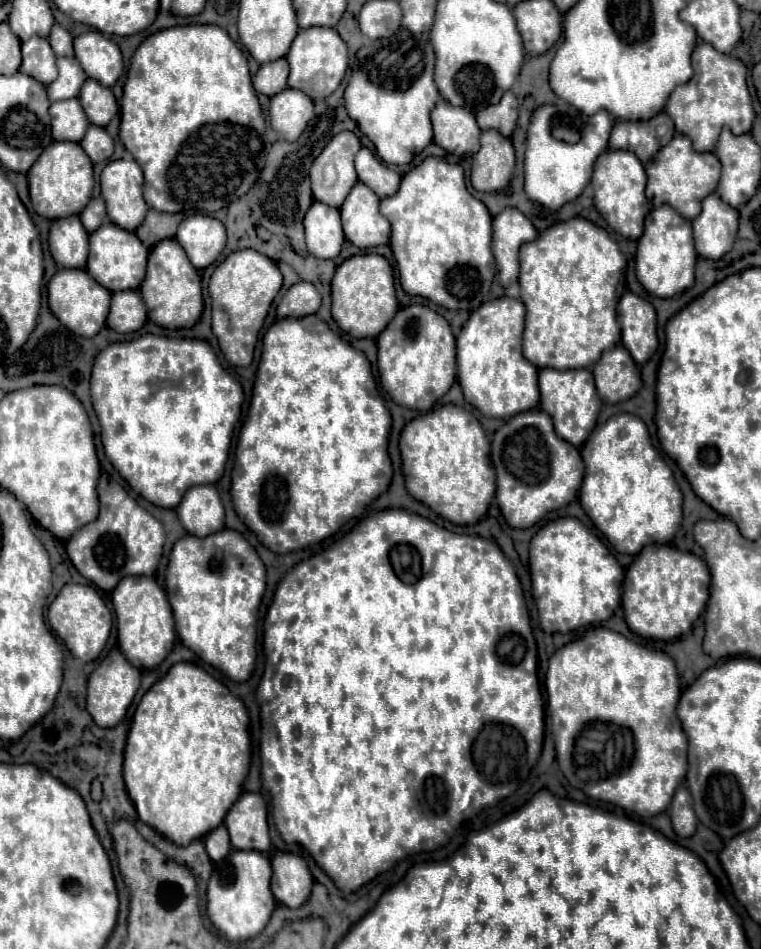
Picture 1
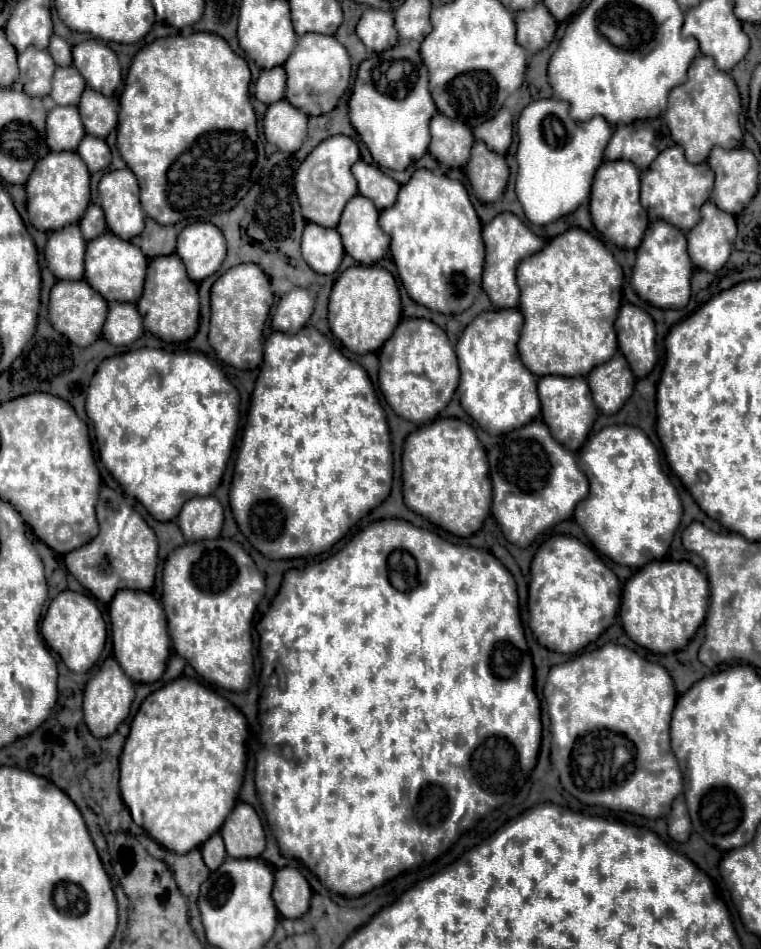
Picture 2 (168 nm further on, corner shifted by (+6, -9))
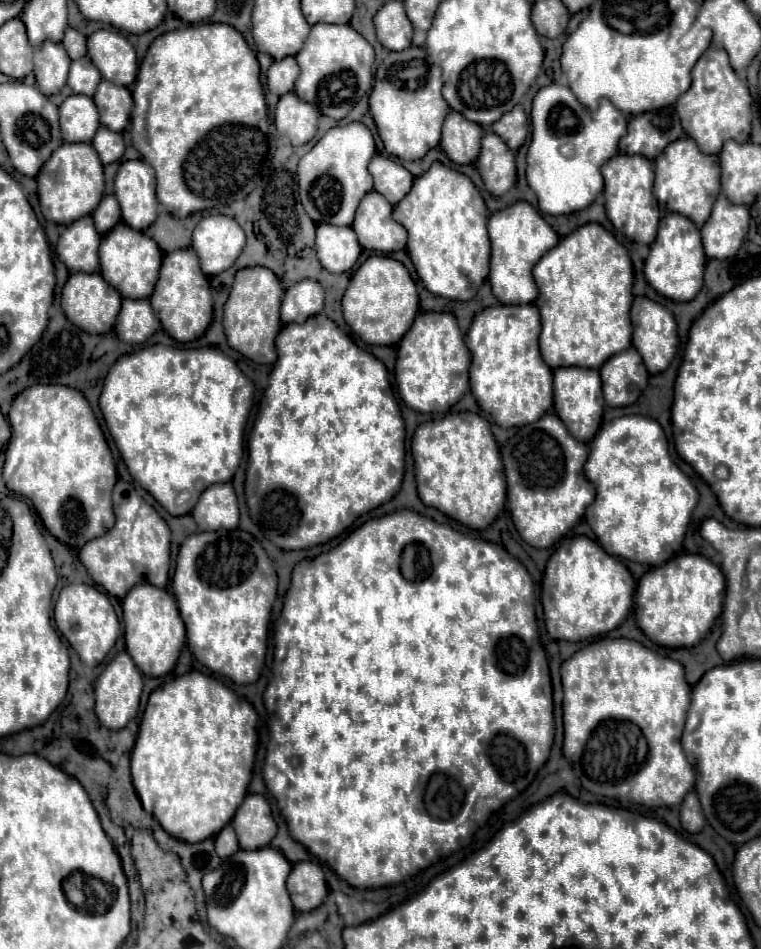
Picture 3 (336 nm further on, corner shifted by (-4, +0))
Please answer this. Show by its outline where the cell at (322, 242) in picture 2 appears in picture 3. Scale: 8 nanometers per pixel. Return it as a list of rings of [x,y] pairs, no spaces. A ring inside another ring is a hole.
[[[319,225],[315,239],[317,259],[331,273],[349,271],[361,253],[361,245],[357,243],[355,231],[351,227],[337,225]]]

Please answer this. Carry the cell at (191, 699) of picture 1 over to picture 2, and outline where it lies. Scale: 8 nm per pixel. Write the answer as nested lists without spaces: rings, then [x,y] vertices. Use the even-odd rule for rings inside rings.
[[[181,676],[181,678],[165,684],[157,692],[149,694],[143,700],[139,712],[135,714],[135,718],[131,722],[131,732],[127,736],[127,742],[125,742],[125,748],[121,754],[121,782],[119,782],[121,784],[121,796],[123,796],[123,802],[127,804],[131,816],[133,816],[133,822],[137,826],[141,826],[143,830],[147,830],[153,840],[157,840],[161,846],[165,846],[167,850],[171,850],[175,854],[187,854],[189,850],[199,848],[207,838],[211,838],[221,828],[221,824],[225,822],[225,818],[231,814],[231,810],[235,806],[237,792],[241,788],[243,772],[245,772],[245,738],[247,738],[247,722],[245,722],[243,714],[231,702],[227,702],[223,696],[215,694],[213,690],[201,686],[199,682],[195,682],[191,678]]]

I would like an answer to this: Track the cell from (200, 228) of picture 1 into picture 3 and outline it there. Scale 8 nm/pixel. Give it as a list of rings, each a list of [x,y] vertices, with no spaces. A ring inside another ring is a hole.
[[[207,215],[193,231],[191,249],[195,249],[203,273],[213,277],[235,263],[243,245],[245,233],[235,219],[225,215]]]

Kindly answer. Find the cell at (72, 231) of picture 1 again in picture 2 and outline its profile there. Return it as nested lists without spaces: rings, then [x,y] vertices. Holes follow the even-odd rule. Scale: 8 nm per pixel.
[[[77,224],[65,226],[53,234],[49,234],[45,246],[47,268],[55,274],[55,278],[83,278],[83,256],[85,256],[85,240]]]

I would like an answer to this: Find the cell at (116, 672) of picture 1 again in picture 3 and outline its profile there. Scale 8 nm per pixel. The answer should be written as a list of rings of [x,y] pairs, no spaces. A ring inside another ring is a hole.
[[[125,651],[115,655],[113,661],[105,667],[105,671],[97,677],[97,683],[95,683],[95,713],[99,721],[107,729],[123,729],[127,721],[137,715],[141,691],[143,691],[143,675],[139,673],[131,657]]]

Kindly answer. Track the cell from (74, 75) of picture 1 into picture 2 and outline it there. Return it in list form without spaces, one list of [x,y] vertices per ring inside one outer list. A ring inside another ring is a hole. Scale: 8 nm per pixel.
[[[75,66],[57,68],[57,74],[53,76],[53,94],[51,94],[51,98],[59,106],[67,106],[67,104],[77,106],[83,90],[85,90],[85,80]]]

